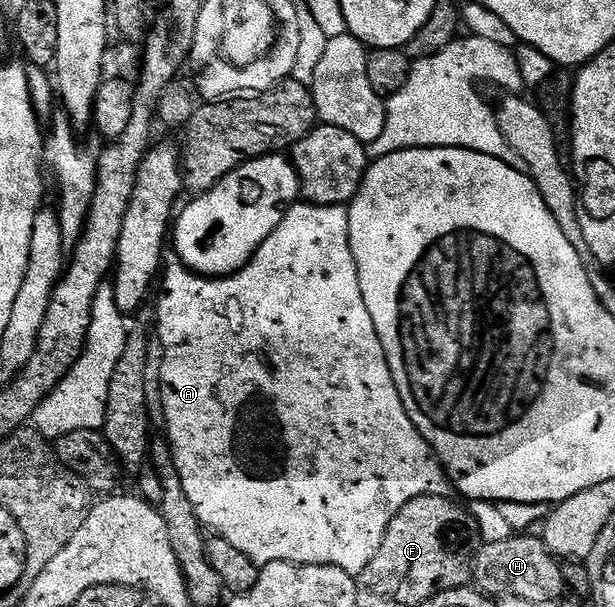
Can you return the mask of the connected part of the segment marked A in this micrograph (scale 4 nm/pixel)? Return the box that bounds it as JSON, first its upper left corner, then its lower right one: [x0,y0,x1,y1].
[155,205,453,575]

